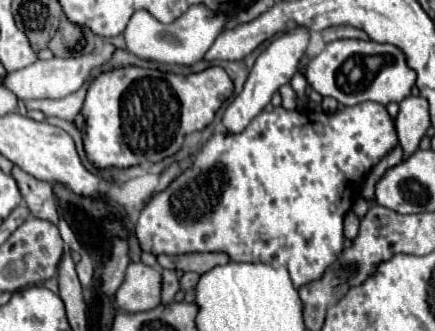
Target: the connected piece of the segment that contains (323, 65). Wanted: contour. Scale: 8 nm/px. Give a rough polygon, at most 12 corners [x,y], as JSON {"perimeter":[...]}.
{"perimeter":[[336,40],[308,62],[312,90],[356,106],[410,94],[392,44]]}

